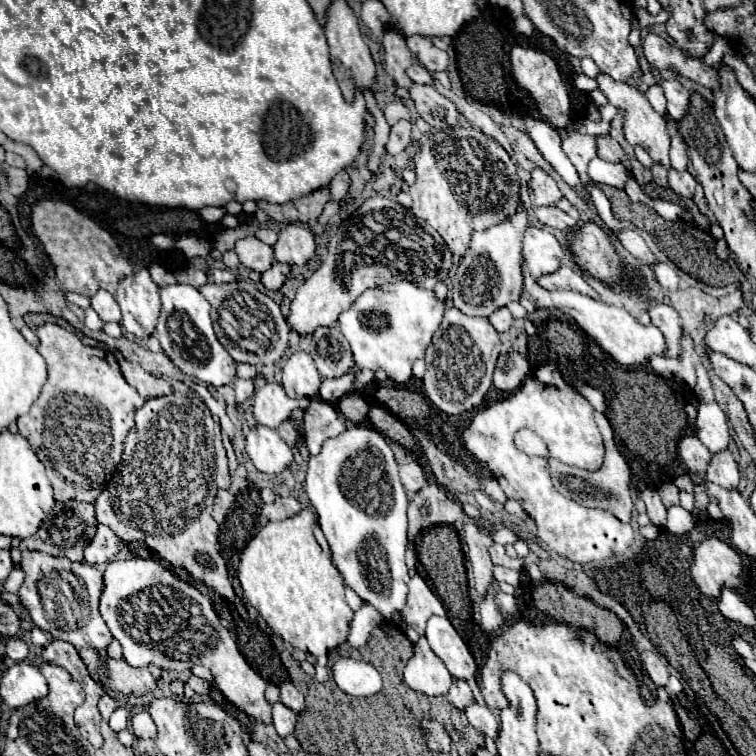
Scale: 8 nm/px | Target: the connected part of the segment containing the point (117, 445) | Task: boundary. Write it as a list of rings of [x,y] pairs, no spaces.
[[[42,324],[36,328],[36,334],[40,338],[38,352],[48,364],[48,380],[28,416],[18,418],[18,430],[46,466],[46,474],[58,502],[94,502],[120,462],[124,438],[134,426],[134,412],[144,404],[144,400],[132,386],[128,386],[112,352],[84,346],[74,332],[68,332],[58,324]]]

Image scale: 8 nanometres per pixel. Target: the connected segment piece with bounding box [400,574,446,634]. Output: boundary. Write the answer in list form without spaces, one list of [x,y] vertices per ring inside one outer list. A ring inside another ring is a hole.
[[[418,574],[411,578],[408,584],[410,592],[408,592],[408,600],[402,614],[402,620],[412,626],[418,634],[424,634],[426,628],[426,620],[430,616],[446,616],[446,610],[440,602],[440,598],[428,588],[425,580]]]

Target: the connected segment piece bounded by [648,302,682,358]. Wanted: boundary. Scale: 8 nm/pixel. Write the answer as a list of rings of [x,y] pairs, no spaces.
[[[652,302],[648,306],[648,314],[652,318],[652,324],[658,326],[666,338],[666,344],[668,344],[666,354],[670,358],[676,358],[680,354],[680,336],[682,336],[678,312],[672,306],[666,306],[662,302]]]

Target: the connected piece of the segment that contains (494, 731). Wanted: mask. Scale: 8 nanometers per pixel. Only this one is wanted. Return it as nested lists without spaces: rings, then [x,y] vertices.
[[[472,702],[470,706],[466,706],[464,714],[468,716],[468,722],[480,730],[484,736],[490,736],[492,740],[498,736],[498,722],[496,722],[496,716],[488,710],[486,704],[480,704],[480,702]]]

